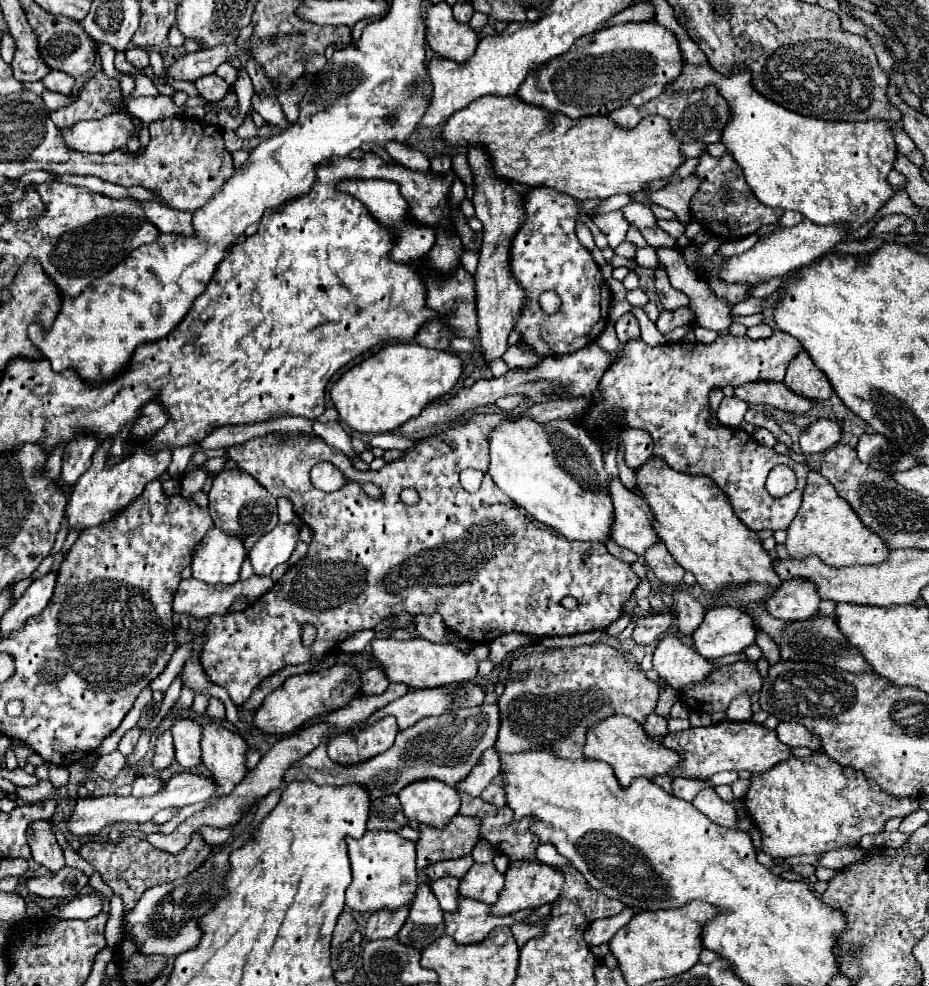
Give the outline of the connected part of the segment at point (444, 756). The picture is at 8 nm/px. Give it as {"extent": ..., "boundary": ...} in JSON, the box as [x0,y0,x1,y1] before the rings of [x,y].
{"extent":[284,703,500,799],"boundary":[[[488,703],[470,707],[470,709],[444,713],[440,717],[426,717],[408,729],[398,731],[396,743],[386,753],[380,753],[368,761],[362,761],[350,767],[334,763],[326,753],[326,745],[322,743],[304,759],[300,759],[296,765],[292,765],[286,771],[284,781],[292,783],[292,781],[308,779],[318,785],[344,785],[344,783],[356,781],[368,787],[368,793],[372,799],[398,793],[408,783],[426,779],[426,777],[440,779],[446,785],[454,787],[456,783],[466,779],[466,773],[472,771],[472,767],[478,761],[478,751],[486,751],[492,745],[492,739],[498,737],[498,725],[500,725],[498,707]]]}

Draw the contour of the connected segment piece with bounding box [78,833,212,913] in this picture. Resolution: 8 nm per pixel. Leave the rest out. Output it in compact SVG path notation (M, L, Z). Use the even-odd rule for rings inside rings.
M194 833L190 843L178 853L178 855L170 855L168 851L160 851L156 847L152 847L146 839L138 839L134 835L124 837L120 843L98 843L98 841L90 841L84 843L78 851L78 855L82 859L86 859L104 879L104 883L124 901L124 913L130 913L138 899L142 897L142 893L154 885L162 885L162 883L170 883L174 879L186 877L190 875L194 869L198 869L206 857L212 853L212 847L206 845L206 841L202 839L200 833Z

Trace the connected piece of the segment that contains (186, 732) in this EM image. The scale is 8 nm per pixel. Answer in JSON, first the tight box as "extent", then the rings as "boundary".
{"extent":[172,719,202,771],"boundary":[[[182,719],[172,725],[172,735],[176,747],[176,761],[188,771],[198,769],[202,765],[202,727],[194,721]]]}

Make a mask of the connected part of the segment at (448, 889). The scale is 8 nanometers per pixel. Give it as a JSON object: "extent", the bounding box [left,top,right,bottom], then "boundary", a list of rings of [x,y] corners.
{"extent":[430,877,458,911],"boundary":[[[444,877],[438,881],[432,881],[430,887],[444,911],[456,911],[458,909],[458,879],[456,877]]]}

